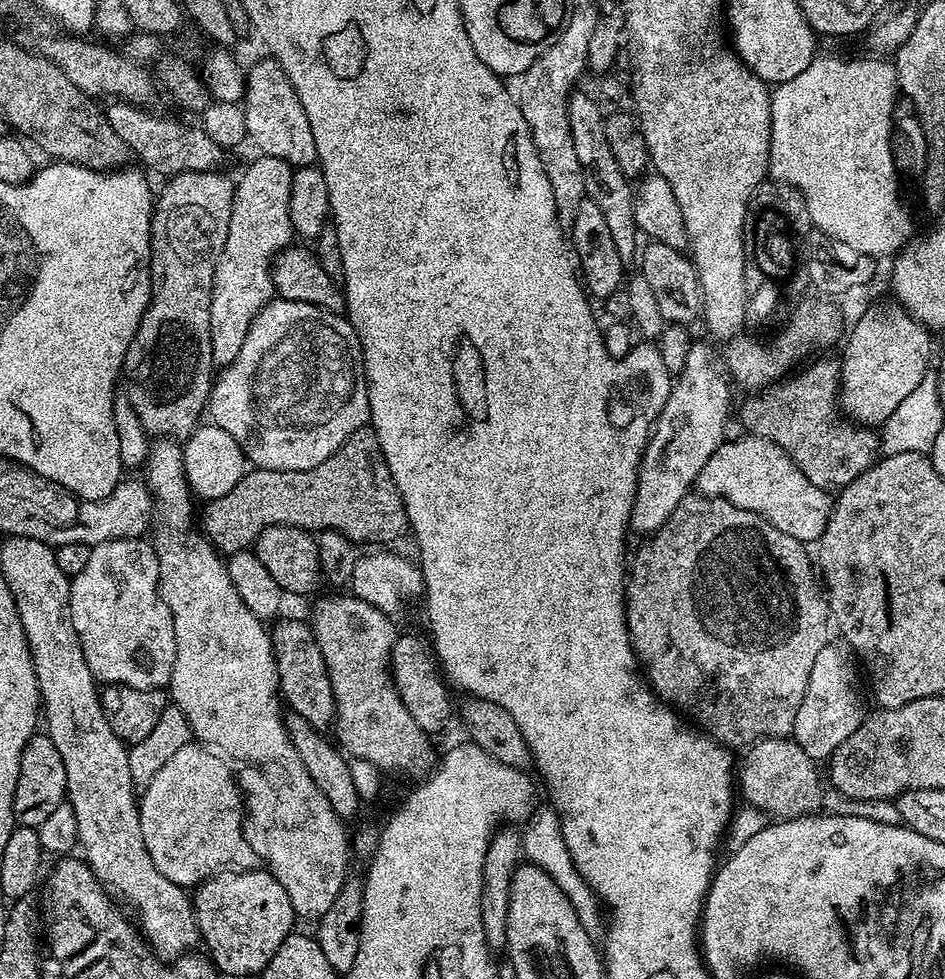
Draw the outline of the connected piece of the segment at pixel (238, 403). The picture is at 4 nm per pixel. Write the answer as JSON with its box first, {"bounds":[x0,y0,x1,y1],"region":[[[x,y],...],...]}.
{"bounds":[206,298,369,470],"region":[[[273,298],[254,318],[254,322],[246,334],[246,342],[242,342],[242,350],[238,350],[238,358],[234,358],[234,362],[227,364],[221,372],[224,373],[221,376],[219,373],[212,381],[212,392],[208,396],[206,412],[211,423],[226,430],[234,438],[234,441],[238,442],[249,465],[266,470],[310,470],[314,466],[318,466],[318,462],[326,462],[326,458],[330,458],[330,454],[334,454],[334,450],[338,450],[342,446],[342,442],[346,442],[346,438],[350,438],[350,434],[354,434],[354,430],[363,428],[369,423],[368,383],[364,373],[364,355],[360,349],[358,334],[352,323],[348,321],[347,315],[327,312],[310,302]]]}

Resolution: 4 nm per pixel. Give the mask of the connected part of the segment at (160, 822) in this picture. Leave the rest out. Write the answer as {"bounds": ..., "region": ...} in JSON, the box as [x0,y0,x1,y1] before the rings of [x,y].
{"bounds":[139,743,258,890],"region":[[[188,743],[182,746],[182,748],[154,774],[153,780],[150,781],[147,788],[143,789],[142,795],[139,797],[142,842],[146,842],[146,850],[150,854],[150,858],[154,858],[154,866],[158,866],[158,870],[162,870],[162,874],[166,874],[166,878],[170,878],[170,882],[174,882],[179,888],[185,890],[195,889],[197,886],[203,884],[205,880],[209,880],[211,876],[215,876],[225,870],[252,870],[257,867],[258,861],[256,855],[254,854],[254,850],[250,850],[250,842],[246,842],[246,834],[244,833],[244,818],[246,813],[240,785],[236,782],[233,769],[228,769],[224,763],[226,763],[226,760],[223,755],[209,750],[199,743]]]}

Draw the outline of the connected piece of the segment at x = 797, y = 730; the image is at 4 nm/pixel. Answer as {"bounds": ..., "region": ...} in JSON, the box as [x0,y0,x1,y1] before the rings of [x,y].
{"bounds":[791,638,866,762],"region":[[[843,638],[833,639],[826,646],[822,646],[818,658],[814,658],[814,670],[810,670],[810,682],[806,686],[802,706],[798,706],[796,711],[791,739],[795,740],[815,762],[827,761],[831,758],[836,752],[836,747],[846,742],[846,738],[850,738],[850,734],[858,730],[858,726],[865,718],[866,709],[864,709],[864,700],[860,697],[860,680],[856,677],[856,668],[858,672],[858,657]]]}

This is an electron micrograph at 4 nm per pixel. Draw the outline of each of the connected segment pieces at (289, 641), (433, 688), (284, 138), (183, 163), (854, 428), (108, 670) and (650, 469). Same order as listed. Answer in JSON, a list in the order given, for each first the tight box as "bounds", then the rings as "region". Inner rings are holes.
[{"bounds":[270,619,336,730],"region":[[[277,619],[270,628],[283,703],[291,711],[306,718],[310,726],[319,730],[331,729],[336,719],[334,692],[326,662],[322,658],[322,650],[318,650],[318,642],[312,633],[311,623],[284,619]]]},{"bounds":[392,635,454,734],"region":[[[397,635],[392,647],[392,681],[396,683],[396,689],[401,702],[406,706],[414,722],[422,726],[422,730],[429,734],[435,734],[448,720],[448,715],[453,715],[454,704],[448,701],[449,685],[434,659],[434,652],[427,643],[424,644],[416,636]]]},{"bounds":[242,58,317,170],"region":[[[265,58],[261,64],[247,69],[242,107],[246,114],[248,140],[256,143],[257,153],[270,158],[282,158],[282,162],[294,170],[317,163],[310,118],[306,118],[306,110],[302,110],[302,102],[298,102],[298,94],[279,62]]]},{"bounds":[106,102,226,178],"region":[[[112,102],[107,105],[106,115],[110,126],[114,126],[118,138],[126,142],[137,161],[145,164],[145,169],[153,168],[160,178],[177,176],[183,172],[210,172],[221,167],[226,150],[213,142],[204,129],[195,123],[183,124],[172,116],[159,116],[148,112],[147,107],[127,102]]]},{"bounds":[740,359,881,490],"region":[[[839,359],[816,360],[797,376],[791,376],[749,395],[752,397],[740,408],[740,420],[748,427],[745,429],[751,435],[761,436],[763,440],[774,442],[774,446],[782,449],[798,466],[798,470],[802,470],[802,474],[806,474],[806,478],[814,482],[814,486],[825,490],[842,489],[876,463],[881,451],[881,441],[871,427],[861,426],[842,415],[838,407]]]},{"bounds":[70,538,176,690],"region":[[[118,538],[91,545],[92,553],[82,574],[71,577],[70,618],[86,654],[86,666],[104,684],[125,684],[134,690],[164,690],[174,670],[176,639],[174,618],[160,597],[160,567],[156,549],[144,538]]]},{"bounds":[630,342,732,533],"region":[[[694,342],[686,356],[685,368],[675,377],[672,393],[666,398],[666,406],[662,406],[662,414],[658,414],[656,425],[652,427],[652,436],[648,440],[646,450],[642,454],[642,462],[638,470],[638,486],[632,507],[630,528],[633,533],[656,532],[674,514],[678,502],[693,491],[698,474],[706,462],[710,462],[710,454],[718,450],[726,439],[724,431],[728,428],[728,411],[732,408],[732,388],[728,375],[728,365],[723,355],[712,353],[708,344]]]}]

